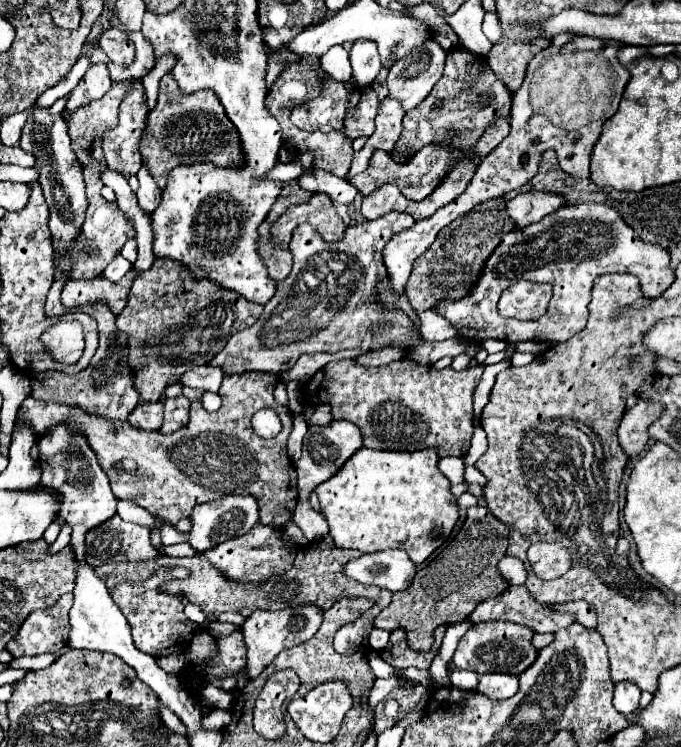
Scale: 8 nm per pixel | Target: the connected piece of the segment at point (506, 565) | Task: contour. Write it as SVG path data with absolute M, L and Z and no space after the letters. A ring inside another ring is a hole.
M506 556L504 560L498 562L498 570L502 572L502 576L504 576L509 585L524 585L526 568L524 568L524 562L522 560L512 558L512 556Z

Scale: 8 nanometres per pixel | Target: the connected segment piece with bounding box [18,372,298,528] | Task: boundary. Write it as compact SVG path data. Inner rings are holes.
M232 374L232 378L222 380L220 410L208 412L198 400L194 400L190 404L188 424L172 434L136 430L124 422L108 422L104 418L90 416L76 406L54 402L44 404L30 396L24 400L18 418L30 420L38 436L46 434L48 428L60 420L70 420L82 426L88 444L100 458L100 466L110 476L116 498L134 502L172 524L190 516L196 504L222 498L224 494L252 494L258 498L260 522L282 528L282 524L294 514L298 492L296 472L286 452L286 440L292 430L292 412L288 406L274 400L272 390L276 382L278 378L274 374ZM260 408L274 408L280 414L282 430L274 440L256 436L250 426L252 414ZM126 458L136 462L136 472L114 472L112 464Z

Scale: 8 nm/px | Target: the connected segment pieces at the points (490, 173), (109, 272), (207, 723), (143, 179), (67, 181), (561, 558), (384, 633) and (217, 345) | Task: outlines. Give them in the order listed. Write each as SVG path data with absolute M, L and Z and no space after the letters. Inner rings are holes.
M574 38L565 46L550 46L532 58L528 65L532 68L532 74L526 72L522 86L514 92L508 138L504 138L504 142L496 146L494 152L488 154L488 158L484 158L484 162L480 162L464 194L460 194L448 206L440 208L430 218L424 218L414 226L400 230L386 244L384 264L388 268L388 276L392 280L394 292L404 292L404 284L410 276L414 260L420 258L420 254L424 254L432 246L436 234L444 226L448 226L454 218L464 216L478 204L500 198L506 192L512 192L528 184L534 178L540 158L546 150L552 148L558 152L558 162L562 170L566 170L568 174L576 178L590 178L592 146L600 136L602 124L616 114L624 86L630 78L628 70L622 68L617 58L618 46L620 44L614 40ZM564 48L566 50L578 48L578 50L560 52ZM528 78L532 78L530 84Z
M118 254L108 266L106 266L106 270L104 270L104 278L106 280L110 280L110 282L118 282L128 270L132 268L132 264L126 260L126 258L122 258L122 254Z
M214 708L208 716L202 716L204 730L224 730L224 726L228 726L228 722L230 722L230 712L218 710L218 708Z
M142 166L136 176L138 176L138 182L140 182L140 188L138 188L138 192L136 192L138 204L140 204L142 210L154 212L156 206L160 204L160 194L162 194L162 190L160 190L160 188L156 186L156 182L150 178L146 166Z
M46 108L36 110L34 116L26 122L20 138L20 148L36 158L36 170L40 172L38 182L44 190L46 204L50 208L50 232L54 238L54 248L64 254L72 242L80 234L80 226L84 222L84 212L86 212L86 194L84 194L84 180L82 180L82 166L76 160L72 148L70 148L70 138L68 138L68 128L62 116L50 116Z
M538 542L528 549L527 556L534 572L545 580L558 578L570 568L570 554L560 544Z
M374 628L370 632L370 648L374 650L382 650L386 644L388 644L388 638L390 638L390 632L388 630L380 630L380 628Z
M156 258L154 266L134 280L128 304L116 316L116 328L128 336L128 364L140 400L158 402L166 386L194 366L208 364L234 332L252 326L262 308L262 304L236 296L234 290L216 286L210 278L196 278L180 262Z

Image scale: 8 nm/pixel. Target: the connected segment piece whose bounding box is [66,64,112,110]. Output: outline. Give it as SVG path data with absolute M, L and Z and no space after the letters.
M92 64L86 74L82 76L80 84L72 90L72 94L68 96L68 104L66 110L76 110L92 100L102 98L112 86L110 80L110 70L106 64Z

